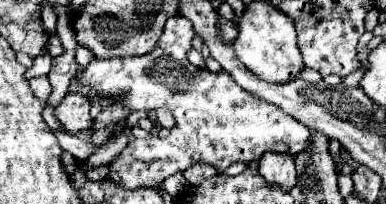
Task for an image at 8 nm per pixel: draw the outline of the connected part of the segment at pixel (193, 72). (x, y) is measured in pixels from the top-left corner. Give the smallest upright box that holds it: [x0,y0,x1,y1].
[75,16,311,188]

